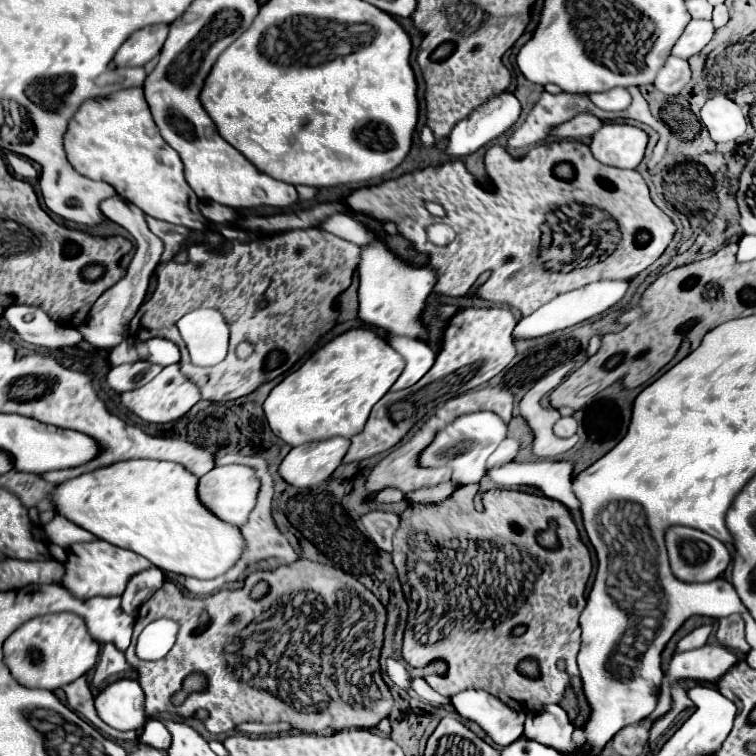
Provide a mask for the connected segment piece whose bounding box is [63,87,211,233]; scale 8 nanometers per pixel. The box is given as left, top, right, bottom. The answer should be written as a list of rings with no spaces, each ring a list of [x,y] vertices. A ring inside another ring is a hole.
[[[141,87],[85,101],[69,121],[63,143],[67,159],[77,173],[109,183],[121,197],[145,209],[147,215],[201,233],[211,225],[199,211],[199,197],[183,177],[183,163],[177,151],[159,135]]]

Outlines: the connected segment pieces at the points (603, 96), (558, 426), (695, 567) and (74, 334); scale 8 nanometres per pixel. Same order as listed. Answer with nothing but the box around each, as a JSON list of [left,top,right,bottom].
[[591,87,631,111],[553,417,577,437],[665,527,731,583],[5,305,81,349]]

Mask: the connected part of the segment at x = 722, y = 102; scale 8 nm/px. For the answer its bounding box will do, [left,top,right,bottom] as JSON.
[699,95,747,143]

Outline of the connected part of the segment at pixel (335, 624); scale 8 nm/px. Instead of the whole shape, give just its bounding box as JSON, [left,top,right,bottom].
[125,559,393,735]

